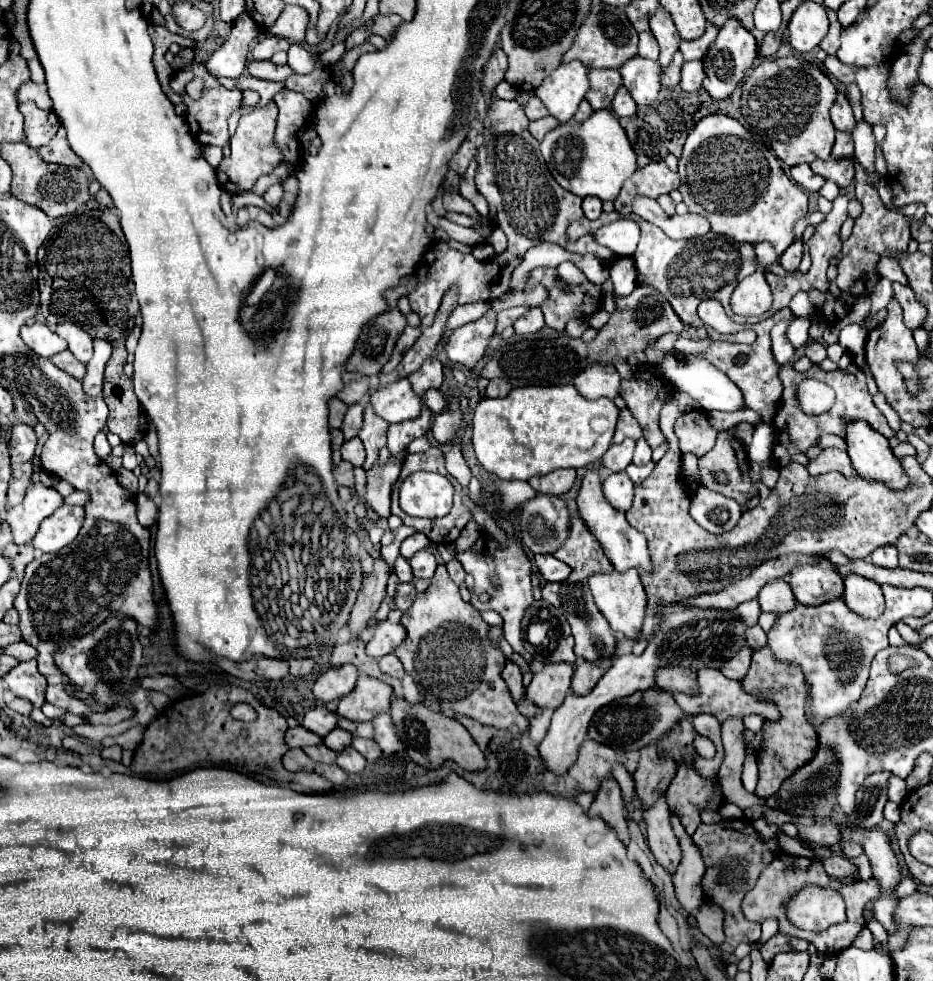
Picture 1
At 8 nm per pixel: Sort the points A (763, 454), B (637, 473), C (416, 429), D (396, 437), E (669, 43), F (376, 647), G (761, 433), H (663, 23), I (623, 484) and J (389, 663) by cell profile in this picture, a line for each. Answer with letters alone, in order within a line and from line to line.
A G
B
C D
E H
F
I
J

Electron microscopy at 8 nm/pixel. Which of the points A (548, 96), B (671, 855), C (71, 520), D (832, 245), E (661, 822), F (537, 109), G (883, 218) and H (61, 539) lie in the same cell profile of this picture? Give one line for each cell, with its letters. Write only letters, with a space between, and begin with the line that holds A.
A
B E
C H
D
F
G

